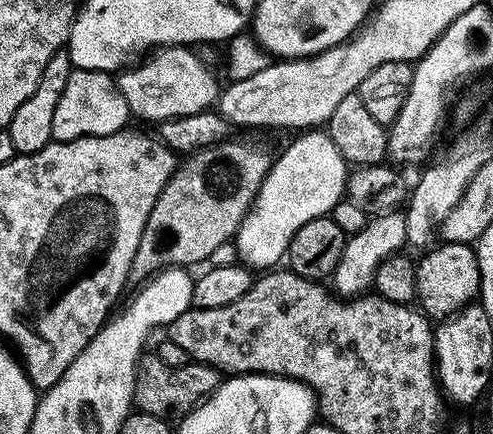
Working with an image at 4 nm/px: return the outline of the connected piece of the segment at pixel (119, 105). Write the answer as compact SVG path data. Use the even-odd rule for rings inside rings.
M73 68L70 79L66 79L66 87L62 91L62 99L58 99L58 107L54 107L52 141L76 141L80 137L110 135L125 128L129 121L128 104L122 95L117 78L111 72L102 69Z

